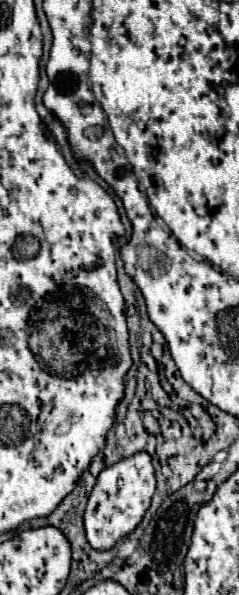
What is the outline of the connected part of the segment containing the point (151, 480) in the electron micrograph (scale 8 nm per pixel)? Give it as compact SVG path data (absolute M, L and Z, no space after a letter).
M138 452L130 458L124 458L104 468L90 492L88 506L84 512L84 528L90 546L96 550L108 550L120 538L130 534L150 508L150 498L154 490L156 490L156 476L152 456L148 452Z

